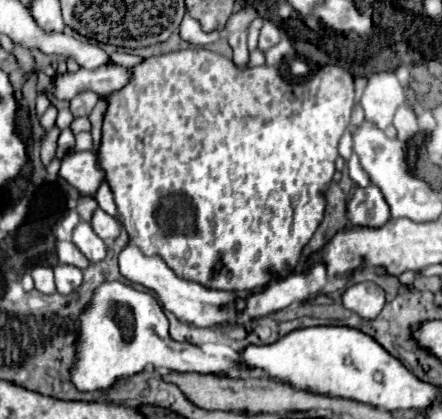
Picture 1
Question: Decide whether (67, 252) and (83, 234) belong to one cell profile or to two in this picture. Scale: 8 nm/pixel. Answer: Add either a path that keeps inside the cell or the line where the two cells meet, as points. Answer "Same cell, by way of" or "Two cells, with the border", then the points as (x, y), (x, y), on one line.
Two cells, with the border (74, 244), (80, 249), (80, 252), (82, 252), (82, 254), (84, 254), (84, 256), (86, 256), (88, 260), (90, 260), (92, 264)

